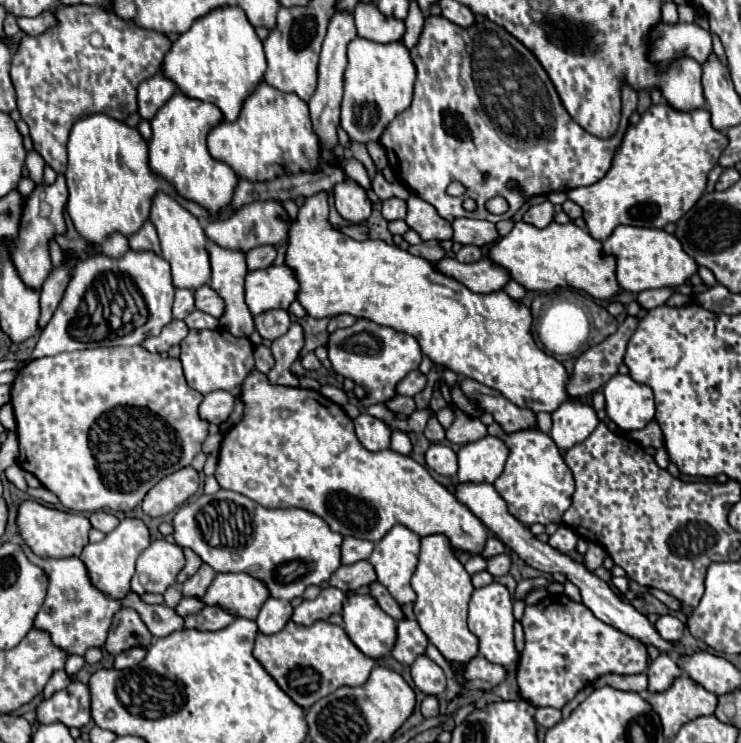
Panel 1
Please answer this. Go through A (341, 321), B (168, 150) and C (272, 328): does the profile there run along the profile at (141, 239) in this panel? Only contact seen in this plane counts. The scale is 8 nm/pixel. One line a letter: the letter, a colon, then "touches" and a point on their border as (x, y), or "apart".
A: apart
B: apart
C: apart

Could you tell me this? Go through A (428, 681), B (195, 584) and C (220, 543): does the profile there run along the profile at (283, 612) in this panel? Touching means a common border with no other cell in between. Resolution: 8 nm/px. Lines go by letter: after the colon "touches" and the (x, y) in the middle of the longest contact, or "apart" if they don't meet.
A: apart
B: apart
C: touches (281, 598)

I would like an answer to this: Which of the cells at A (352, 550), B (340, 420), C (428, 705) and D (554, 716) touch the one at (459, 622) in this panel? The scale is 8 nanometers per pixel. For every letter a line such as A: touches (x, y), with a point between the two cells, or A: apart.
A: apart
B: touches (446, 538)
C: apart
D: apart

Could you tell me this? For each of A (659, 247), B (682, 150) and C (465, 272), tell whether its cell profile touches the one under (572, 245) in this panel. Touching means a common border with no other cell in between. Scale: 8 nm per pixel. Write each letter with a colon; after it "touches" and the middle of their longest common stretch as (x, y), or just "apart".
A: touches (615, 266)
B: touches (593, 236)
C: touches (501, 266)

